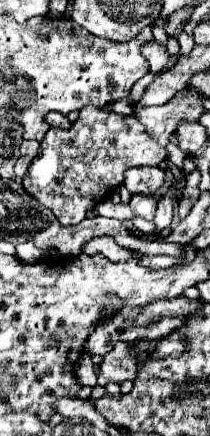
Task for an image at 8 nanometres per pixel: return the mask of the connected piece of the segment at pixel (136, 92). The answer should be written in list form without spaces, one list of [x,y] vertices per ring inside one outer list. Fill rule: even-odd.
[[[149,72],[147,76],[143,76],[143,78],[141,78],[141,80],[139,80],[139,82],[137,82],[133,88],[131,88],[131,94],[129,94],[129,98],[131,98],[133,102],[139,102],[139,98],[143,96],[145,88],[151,84],[151,80],[153,80],[153,78],[155,78],[155,74],[151,74],[151,72]]]

